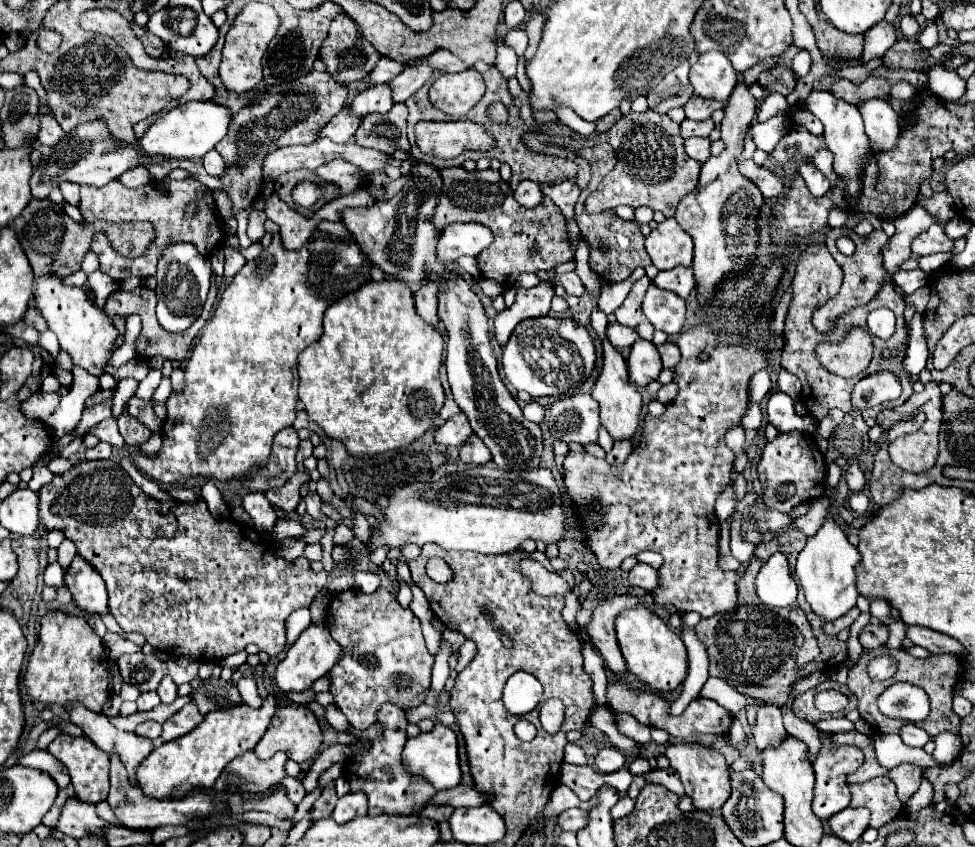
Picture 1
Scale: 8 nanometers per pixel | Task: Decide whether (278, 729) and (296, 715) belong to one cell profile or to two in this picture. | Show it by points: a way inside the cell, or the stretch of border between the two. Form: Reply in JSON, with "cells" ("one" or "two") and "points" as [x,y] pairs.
{"cells":"one","points":[[279,729]]}

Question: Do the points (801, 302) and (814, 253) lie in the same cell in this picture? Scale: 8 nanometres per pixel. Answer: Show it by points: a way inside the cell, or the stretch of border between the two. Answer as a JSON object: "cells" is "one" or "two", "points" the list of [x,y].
{"cells":"one","points":[[805,278]]}

